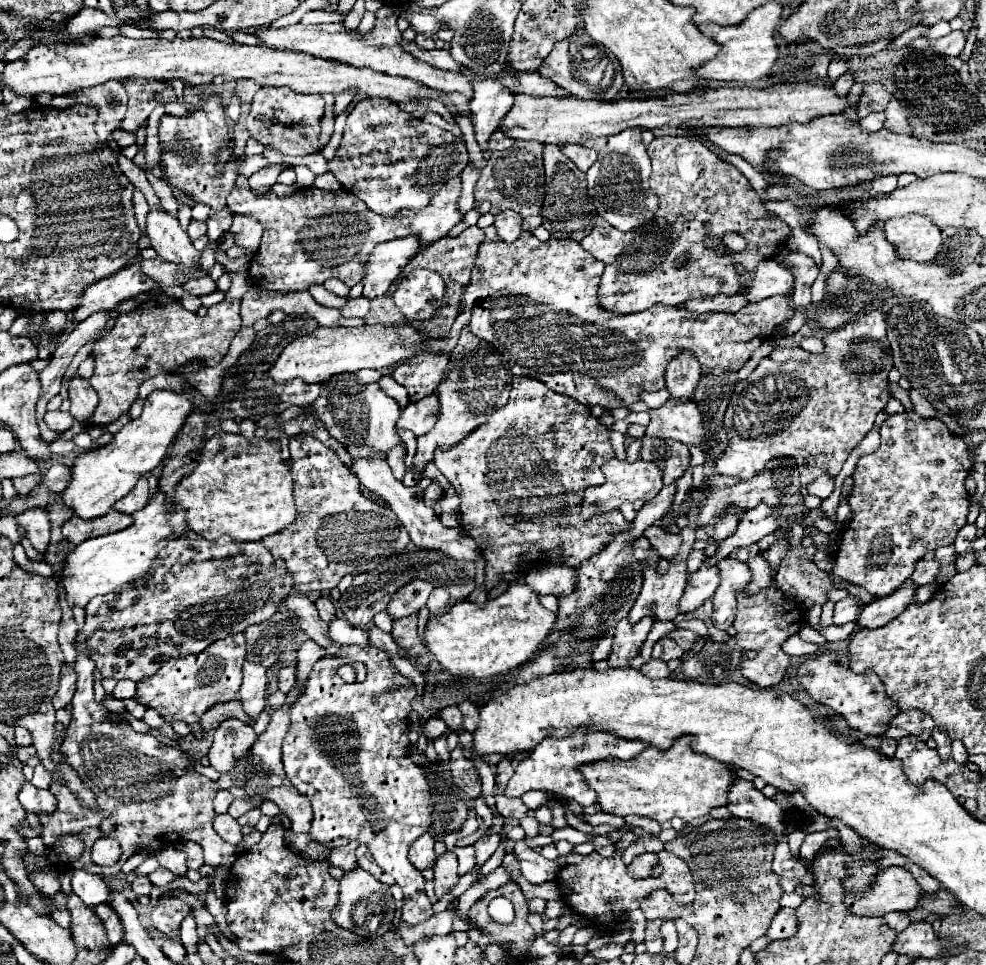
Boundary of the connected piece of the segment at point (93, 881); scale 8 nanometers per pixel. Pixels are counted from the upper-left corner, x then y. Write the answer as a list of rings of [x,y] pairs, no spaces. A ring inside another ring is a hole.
[[[74,871],[72,873],[72,891],[90,907],[100,903],[108,903],[108,895],[112,893],[112,885],[94,873],[88,871]]]

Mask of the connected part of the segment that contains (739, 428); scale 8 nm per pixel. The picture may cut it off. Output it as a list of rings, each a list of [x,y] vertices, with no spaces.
[[[864,313],[858,321],[852,321],[838,331],[830,331],[822,343],[824,353],[810,355],[806,361],[778,363],[764,357],[746,379],[738,381],[724,415],[728,447],[716,461],[716,473],[746,481],[760,475],[762,469],[766,469],[766,463],[778,457],[792,457],[796,461],[804,487],[820,475],[836,477],[840,473],[850,451],[872,431],[876,415],[890,399],[886,379],[892,369],[892,351],[886,339],[886,313]]]

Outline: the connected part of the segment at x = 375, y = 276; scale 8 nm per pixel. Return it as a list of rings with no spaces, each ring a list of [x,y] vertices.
[[[402,237],[380,243],[374,247],[372,255],[364,267],[364,291],[366,299],[382,297],[388,287],[400,277],[406,263],[420,251],[420,243],[416,237]]]

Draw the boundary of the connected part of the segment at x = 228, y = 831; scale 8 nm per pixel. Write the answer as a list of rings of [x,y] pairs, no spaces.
[[[228,813],[224,815],[216,815],[214,819],[214,831],[230,845],[238,845],[242,841],[242,827],[238,825],[238,821],[234,817],[230,817]]]

